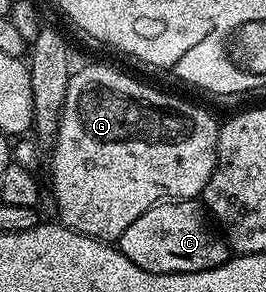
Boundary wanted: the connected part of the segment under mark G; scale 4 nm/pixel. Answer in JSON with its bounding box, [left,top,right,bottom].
[52,65,219,243]

